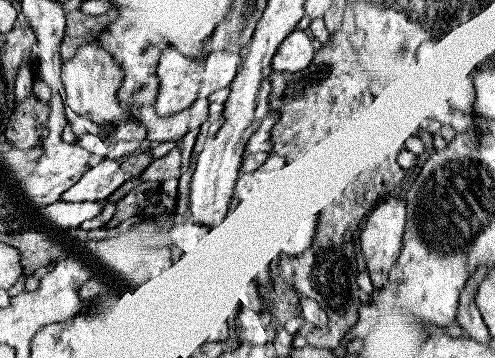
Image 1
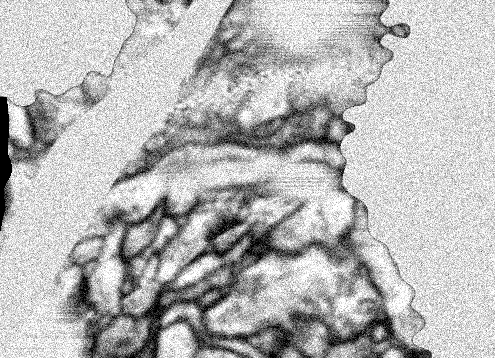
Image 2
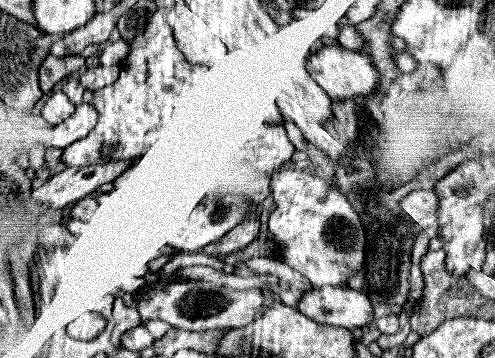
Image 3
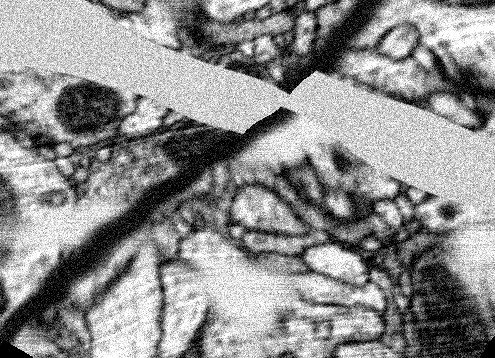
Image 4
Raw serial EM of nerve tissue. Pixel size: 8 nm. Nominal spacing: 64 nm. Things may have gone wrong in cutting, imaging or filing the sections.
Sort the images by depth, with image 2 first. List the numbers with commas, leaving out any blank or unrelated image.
2, 1, 4, 3

